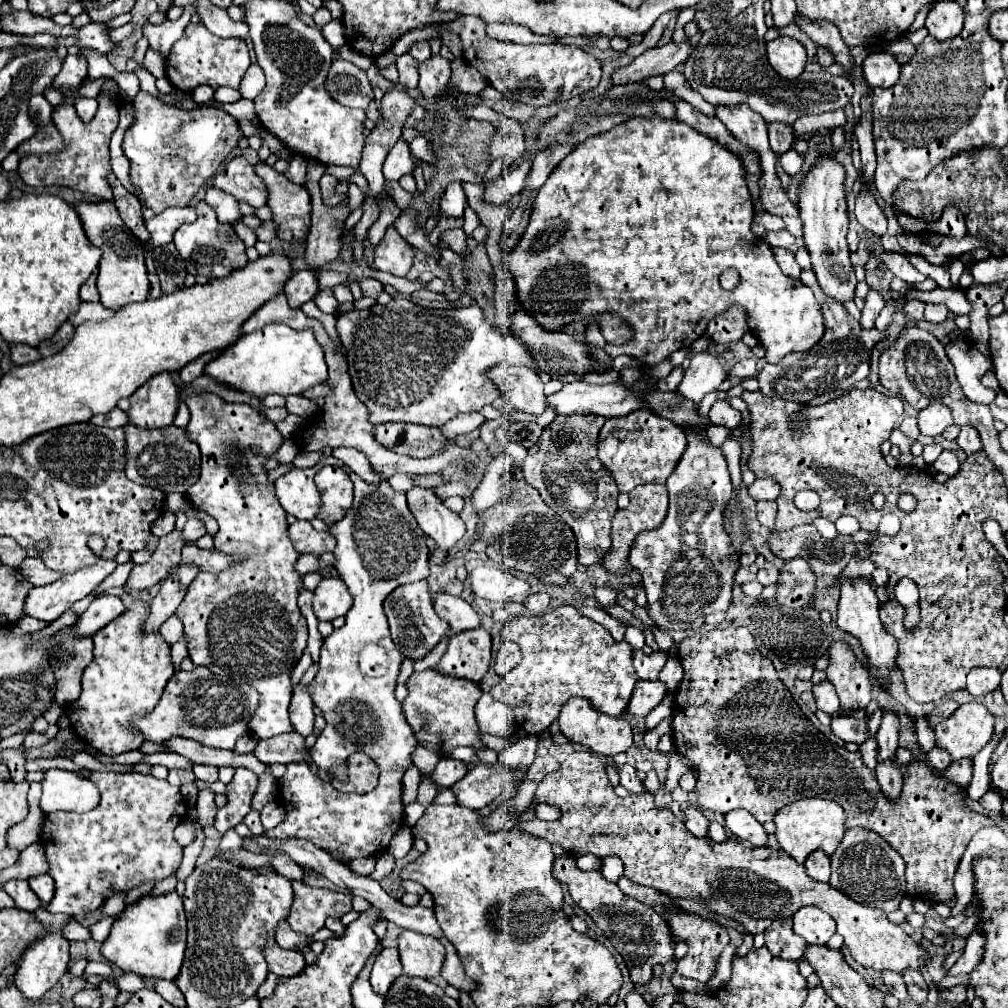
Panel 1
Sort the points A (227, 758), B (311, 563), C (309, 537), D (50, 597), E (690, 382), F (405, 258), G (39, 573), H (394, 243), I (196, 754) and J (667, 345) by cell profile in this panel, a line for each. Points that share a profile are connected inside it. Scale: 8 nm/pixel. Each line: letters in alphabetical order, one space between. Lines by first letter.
A I
B
C
D
E
F H
G
J

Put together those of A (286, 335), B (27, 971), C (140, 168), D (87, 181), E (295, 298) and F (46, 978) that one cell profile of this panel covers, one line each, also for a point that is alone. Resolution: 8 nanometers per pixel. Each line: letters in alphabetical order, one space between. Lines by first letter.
A
B F
C
D
E

